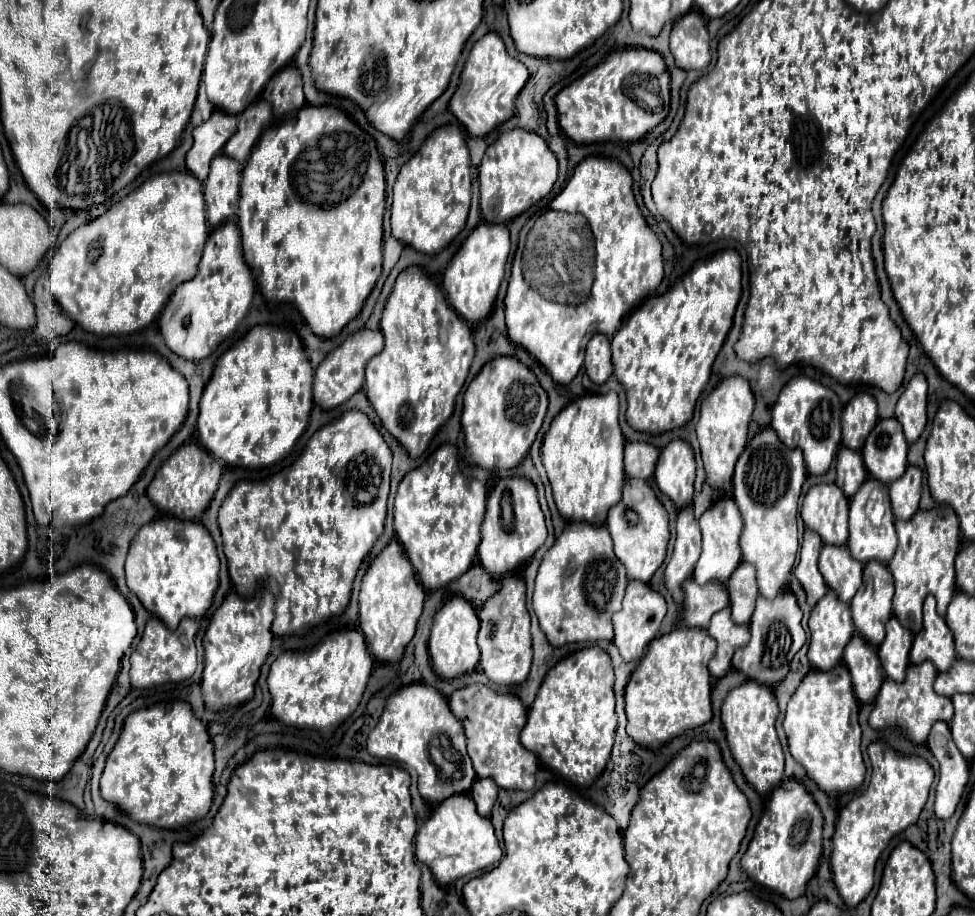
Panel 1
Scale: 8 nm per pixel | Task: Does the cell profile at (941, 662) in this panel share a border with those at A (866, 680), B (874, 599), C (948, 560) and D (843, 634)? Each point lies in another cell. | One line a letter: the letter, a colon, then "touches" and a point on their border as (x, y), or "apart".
A: apart
B: apart
C: touches (935, 609)
D: apart

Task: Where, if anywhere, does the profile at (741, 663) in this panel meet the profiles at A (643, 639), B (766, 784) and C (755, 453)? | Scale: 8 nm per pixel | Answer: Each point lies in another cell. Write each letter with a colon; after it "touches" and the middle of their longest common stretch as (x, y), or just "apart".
A: apart
B: touches (760, 682)
C: touches (769, 598)

